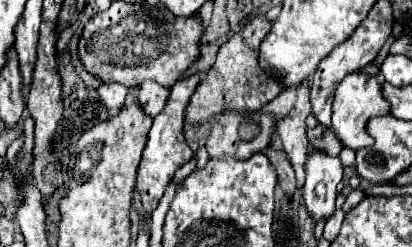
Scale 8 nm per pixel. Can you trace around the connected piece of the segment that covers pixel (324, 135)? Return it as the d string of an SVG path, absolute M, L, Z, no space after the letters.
M322 125L308 129L308 141L310 141L310 149L324 149L328 155L340 155L342 151L342 143L334 135L334 131L324 129Z

